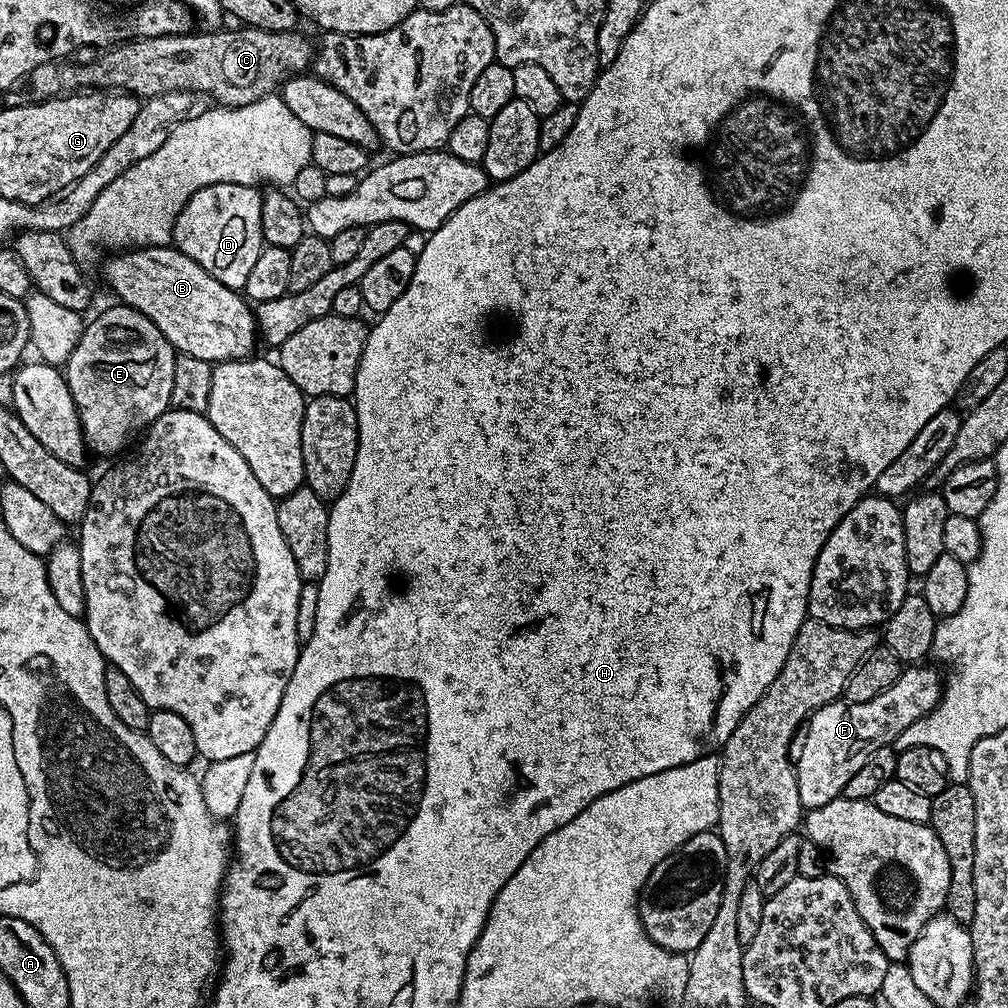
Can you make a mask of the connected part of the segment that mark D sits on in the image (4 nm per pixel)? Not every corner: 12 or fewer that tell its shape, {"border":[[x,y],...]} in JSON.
{"border":[[251,184],[198,190],[172,244],[243,290],[265,247]]}

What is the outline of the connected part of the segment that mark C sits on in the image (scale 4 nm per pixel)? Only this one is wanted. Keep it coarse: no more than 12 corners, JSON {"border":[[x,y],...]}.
{"border":[[300,30],[132,38],[56,68],[55,98],[87,86],[137,98],[204,92],[250,106],[307,73]]}

